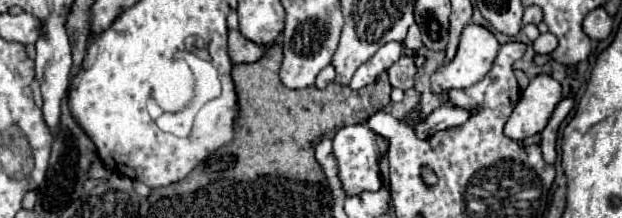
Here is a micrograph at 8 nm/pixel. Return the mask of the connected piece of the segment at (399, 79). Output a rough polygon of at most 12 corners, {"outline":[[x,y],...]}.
{"outline":[[402,56],[390,66],[390,84],[400,90],[414,86],[416,58]]}

